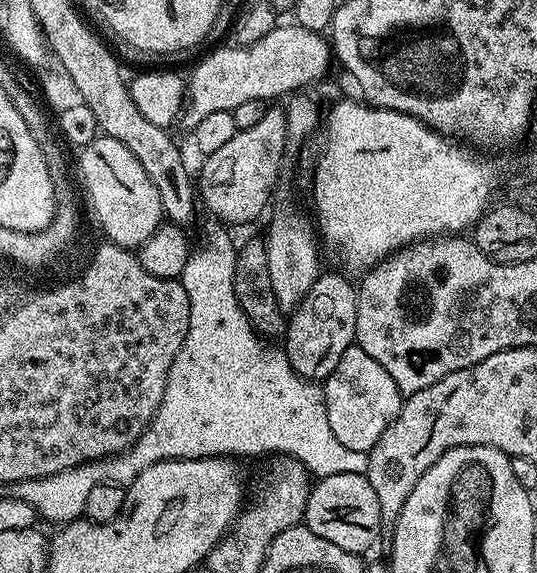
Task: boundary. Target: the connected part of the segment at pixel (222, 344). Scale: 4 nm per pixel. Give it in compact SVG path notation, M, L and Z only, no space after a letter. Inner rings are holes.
M207 245L204 249L196 248L185 263L181 280L189 295L189 331L185 335L185 343L181 343L181 351L177 351L177 359L173 359L173 367L169 367L165 395L146 431L135 438L129 449L113 457L92 461L89 465L78 465L51 477L38 477L18 486L18 496L30 501L42 520L44 517L47 521L56 521L54 524L59 527L69 521L80 520L84 516L85 499L89 499L89 491L93 491L93 487L109 484L126 487L137 475L141 475L141 471L145 471L145 467L158 461L239 455L235 453L255 457L258 453L271 453L300 461L316 478L366 473L367 454L349 451L349 447L344 447L337 435L333 435L322 388L316 382L306 381L297 375L282 348L266 349L264 338L256 333L246 318L234 293L236 252L235 245Z

